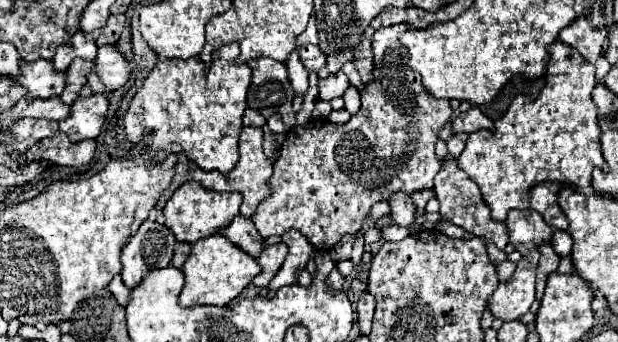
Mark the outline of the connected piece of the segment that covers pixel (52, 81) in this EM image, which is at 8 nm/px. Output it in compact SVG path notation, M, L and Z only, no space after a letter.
M38 59L34 63L22 63L20 69L22 75L16 77L16 81L28 89L30 97L50 99L62 95L66 87L66 77L64 73L54 69L52 61Z

